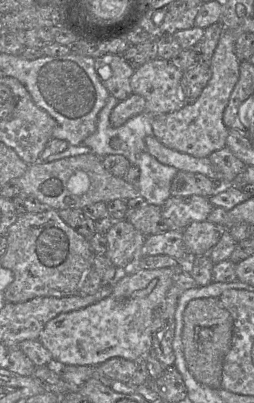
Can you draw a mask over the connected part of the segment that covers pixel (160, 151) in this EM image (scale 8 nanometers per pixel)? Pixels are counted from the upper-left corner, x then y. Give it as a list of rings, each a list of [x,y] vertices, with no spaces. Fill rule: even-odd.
[[[154,135],[144,139],[148,152],[160,163],[181,171],[201,173],[215,181],[221,180],[208,157],[197,158],[190,154],[173,150],[162,144]]]

